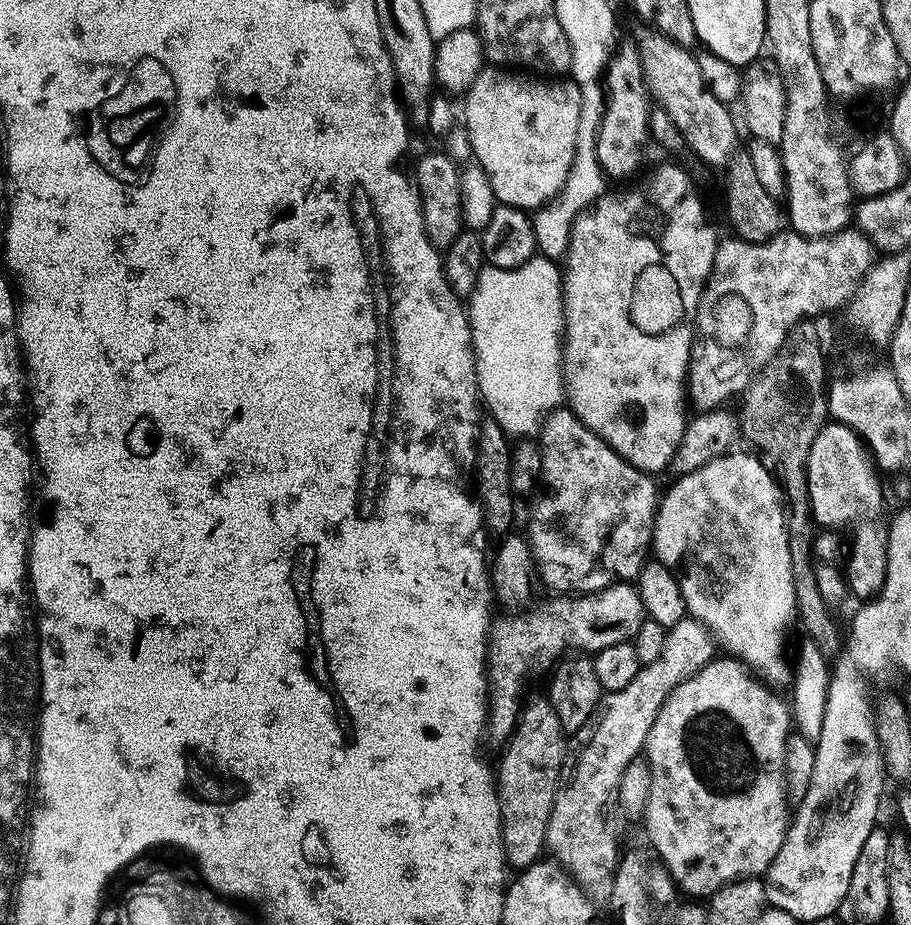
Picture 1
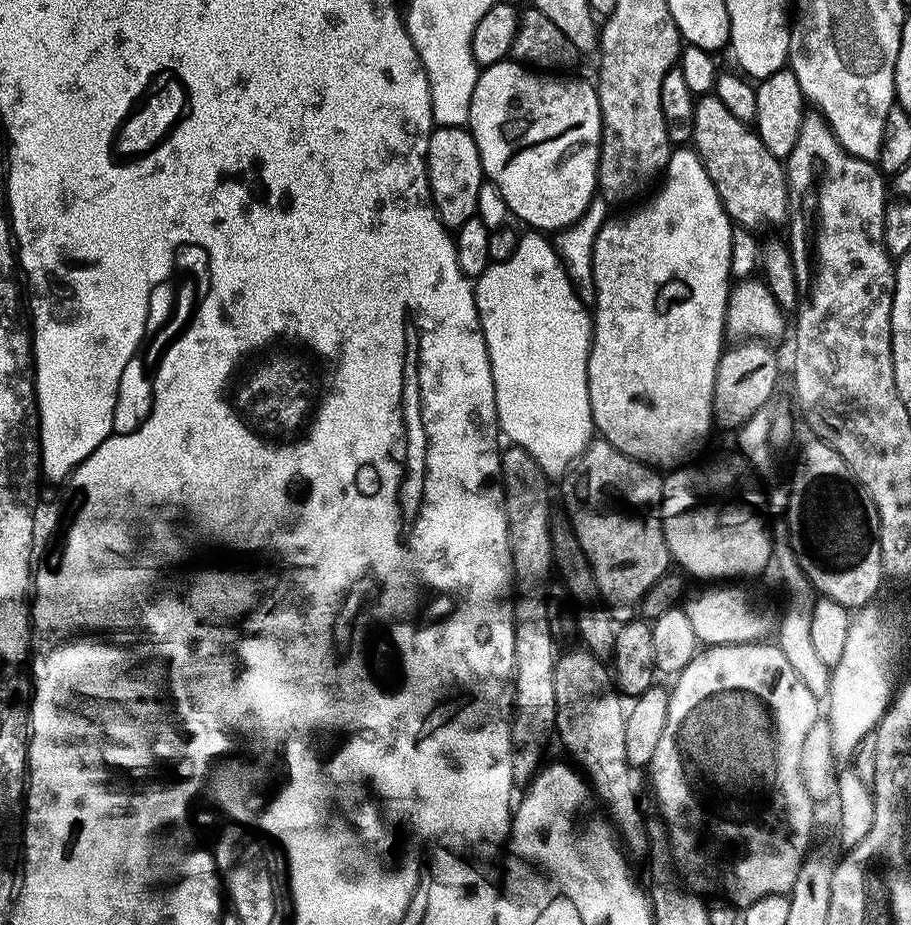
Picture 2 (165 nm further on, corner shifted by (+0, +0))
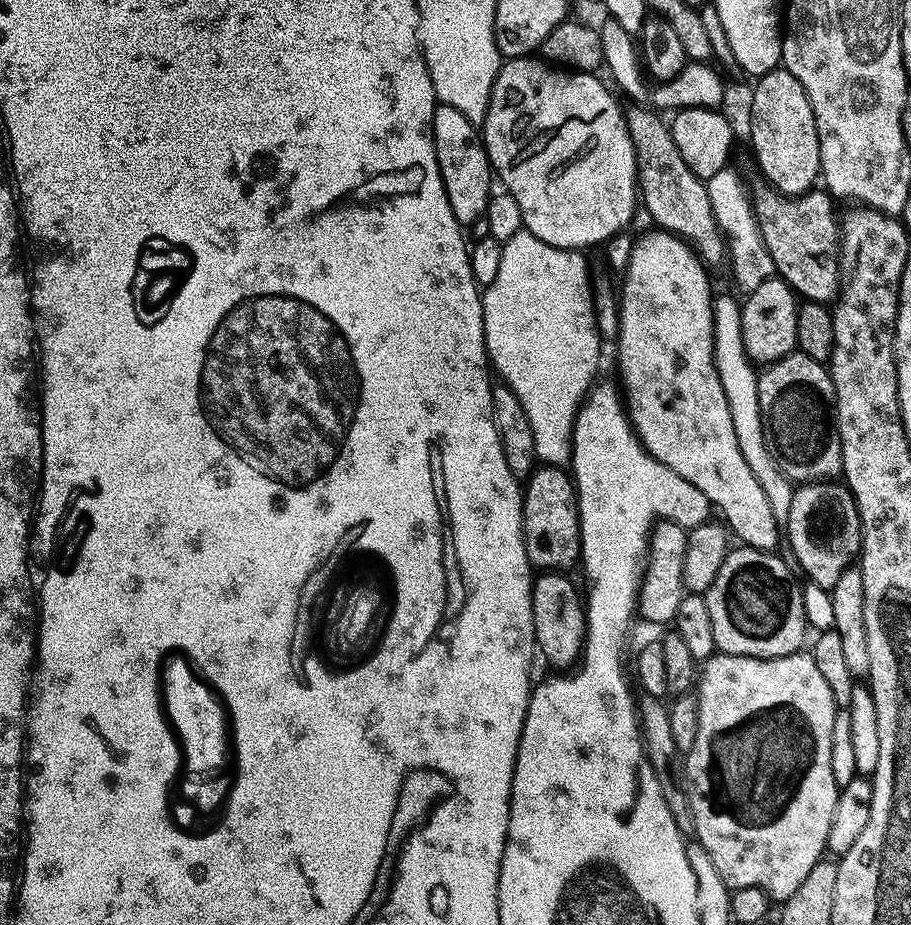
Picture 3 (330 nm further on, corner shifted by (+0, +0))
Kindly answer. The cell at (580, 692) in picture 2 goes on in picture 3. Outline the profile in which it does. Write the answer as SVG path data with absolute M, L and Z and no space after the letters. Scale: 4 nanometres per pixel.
M546 572L537 575L532 586L536 642L543 659L545 656L556 670L571 669L583 657L584 641L588 639L586 604L572 578L568 574Z

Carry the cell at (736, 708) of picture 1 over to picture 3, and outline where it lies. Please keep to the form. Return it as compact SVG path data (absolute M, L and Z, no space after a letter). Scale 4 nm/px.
M801 650L781 660L755 660L749 656L716 654L703 665L698 676L698 738L694 738L694 746L686 753L688 784L692 787L692 820L696 823L695 839L713 859L718 874L729 889L741 892L747 888L760 888L768 893L773 901L786 902L794 898L794 894L798 894L802 882L810 878L810 870L814 870L814 866L818 866L825 859L842 791L842 786L834 778L832 765L834 750L832 735L837 711L838 707L830 684L818 670L818 662L815 661L811 651Z

